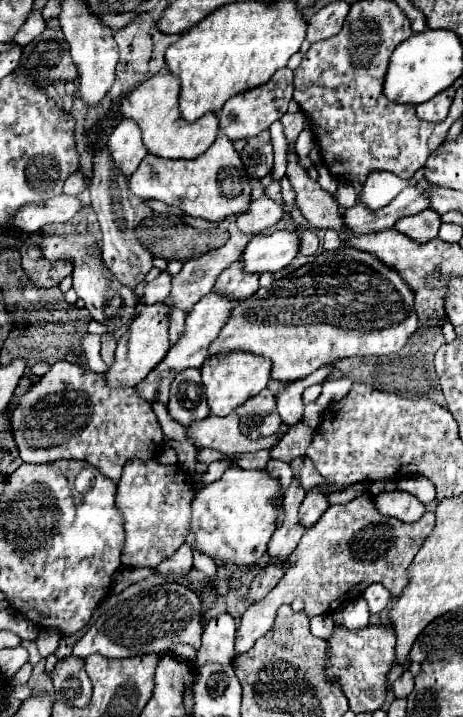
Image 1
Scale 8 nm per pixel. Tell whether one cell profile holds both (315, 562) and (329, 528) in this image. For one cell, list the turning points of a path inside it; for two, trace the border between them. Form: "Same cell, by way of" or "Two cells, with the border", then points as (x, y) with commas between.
Same cell, by way of (319, 545)

